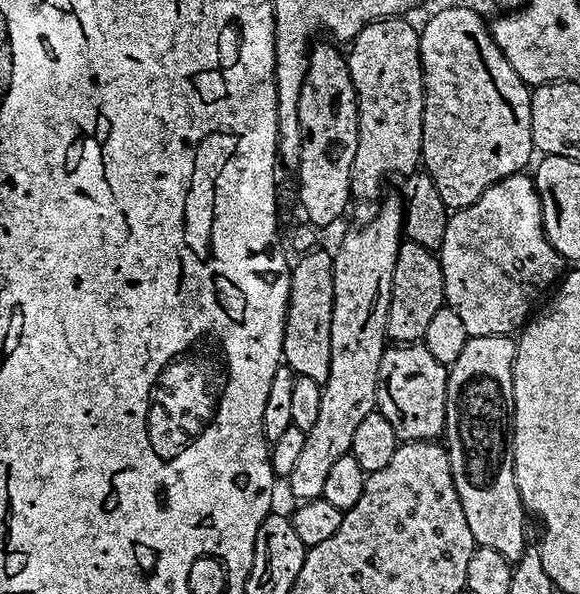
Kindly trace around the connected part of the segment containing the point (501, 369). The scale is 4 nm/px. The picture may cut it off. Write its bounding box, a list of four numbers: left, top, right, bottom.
[444,335,528,562]

